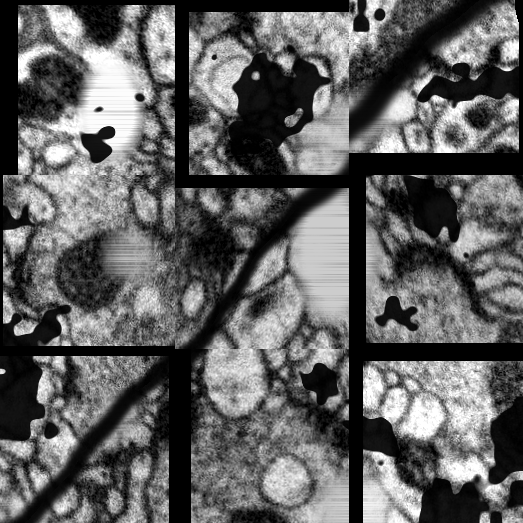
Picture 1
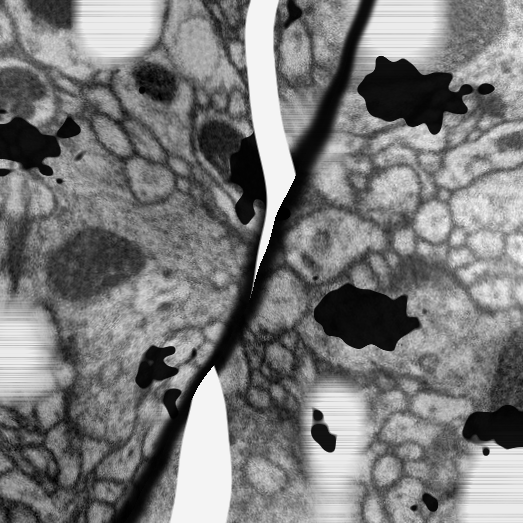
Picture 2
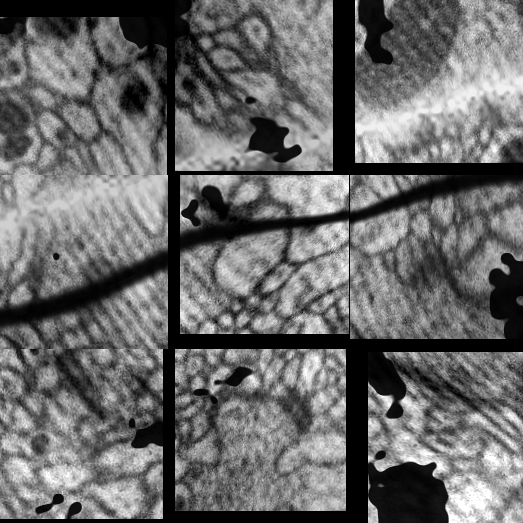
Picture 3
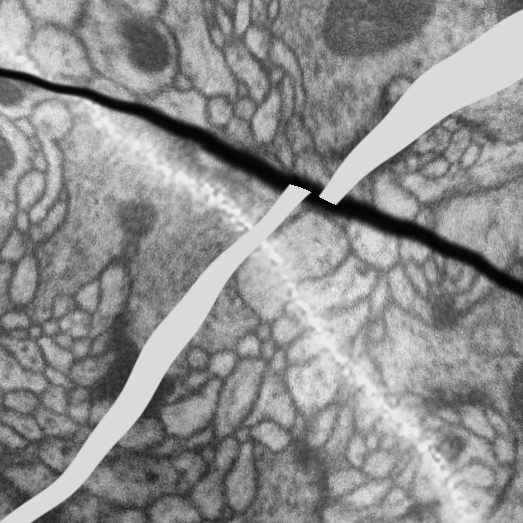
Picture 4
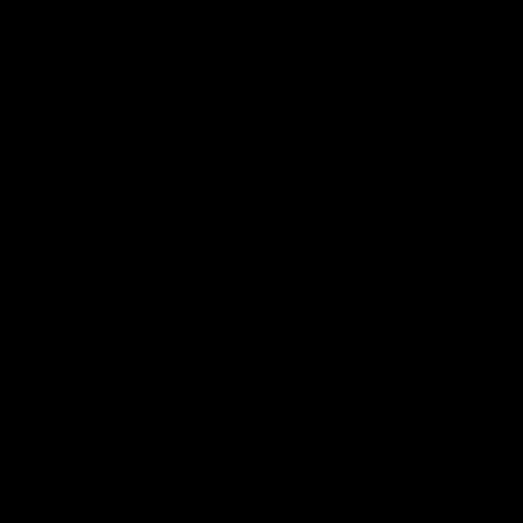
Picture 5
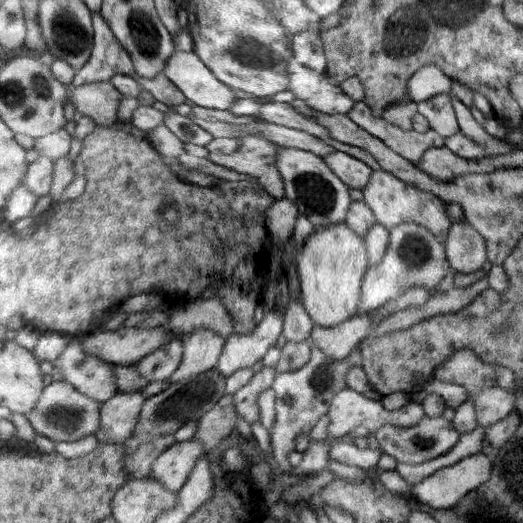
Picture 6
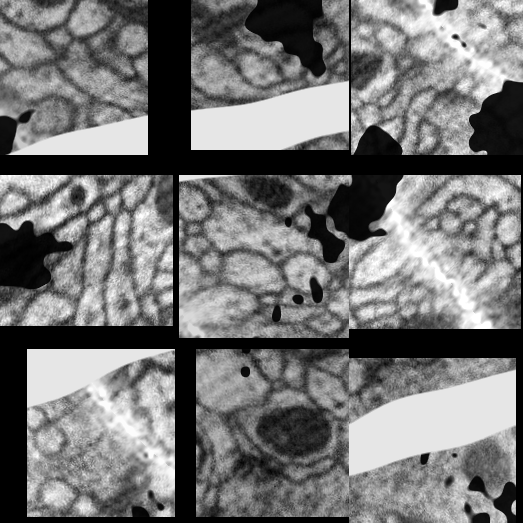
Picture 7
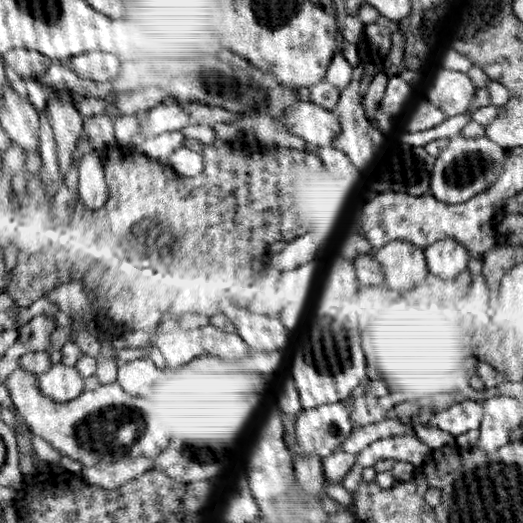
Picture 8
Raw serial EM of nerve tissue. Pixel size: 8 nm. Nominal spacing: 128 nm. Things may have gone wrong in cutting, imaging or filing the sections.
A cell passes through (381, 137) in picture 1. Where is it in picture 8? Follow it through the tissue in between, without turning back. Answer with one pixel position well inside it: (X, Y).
(387, 219)

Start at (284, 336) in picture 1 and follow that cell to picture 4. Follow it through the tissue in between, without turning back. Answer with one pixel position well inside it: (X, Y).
(356, 279)

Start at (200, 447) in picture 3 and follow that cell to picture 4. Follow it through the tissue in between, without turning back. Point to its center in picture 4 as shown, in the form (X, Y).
(240, 485)

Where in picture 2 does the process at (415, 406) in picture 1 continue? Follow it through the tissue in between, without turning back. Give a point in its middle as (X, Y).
(433, 407)

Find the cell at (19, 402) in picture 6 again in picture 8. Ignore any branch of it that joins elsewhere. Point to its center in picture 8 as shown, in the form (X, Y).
(64, 383)

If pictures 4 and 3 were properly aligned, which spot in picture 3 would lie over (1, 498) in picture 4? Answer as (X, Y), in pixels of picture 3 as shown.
(8, 508)

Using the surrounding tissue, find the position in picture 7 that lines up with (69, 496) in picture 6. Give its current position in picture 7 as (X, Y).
(296, 510)

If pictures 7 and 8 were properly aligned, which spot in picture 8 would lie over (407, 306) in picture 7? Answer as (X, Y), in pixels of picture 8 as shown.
(376, 458)

